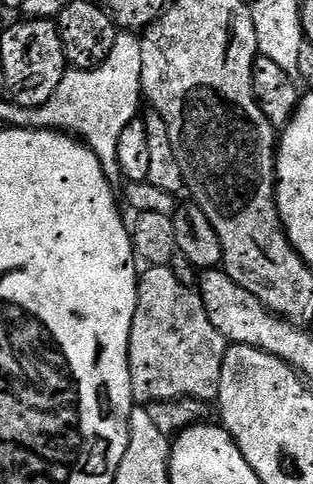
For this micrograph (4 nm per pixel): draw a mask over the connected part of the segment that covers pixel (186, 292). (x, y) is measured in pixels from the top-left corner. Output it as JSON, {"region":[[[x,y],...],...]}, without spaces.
{"region":[[[149,266],[139,276],[137,309],[129,337],[129,377],[133,397],[140,405],[182,397],[210,403],[219,393],[229,342],[212,326],[201,294],[192,291],[173,269]]]}

